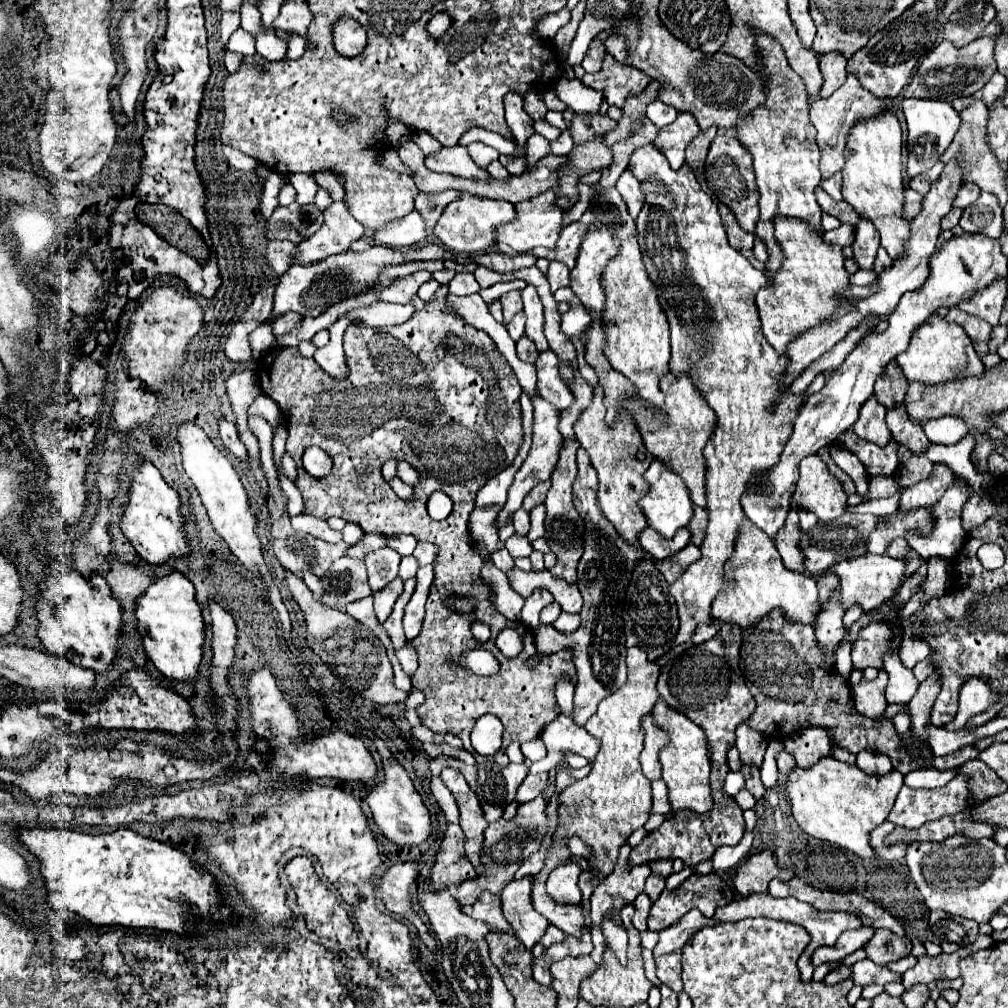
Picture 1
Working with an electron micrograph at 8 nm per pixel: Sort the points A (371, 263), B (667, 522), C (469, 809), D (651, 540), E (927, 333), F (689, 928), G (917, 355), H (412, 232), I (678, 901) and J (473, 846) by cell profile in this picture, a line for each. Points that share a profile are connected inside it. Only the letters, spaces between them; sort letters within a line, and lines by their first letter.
A
B
C J
D
E G
F
H
I

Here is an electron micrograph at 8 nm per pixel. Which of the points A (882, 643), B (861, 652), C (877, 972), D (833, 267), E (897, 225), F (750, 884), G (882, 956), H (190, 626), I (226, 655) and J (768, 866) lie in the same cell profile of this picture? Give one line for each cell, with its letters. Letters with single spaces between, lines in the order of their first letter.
A B
C
D
E
F J
G
H
I

